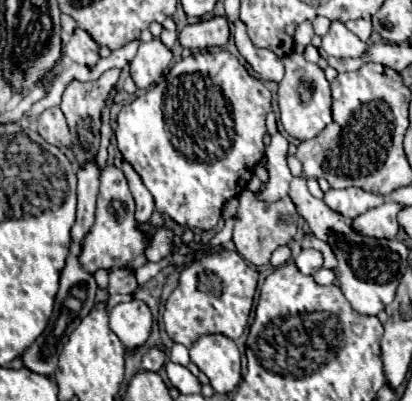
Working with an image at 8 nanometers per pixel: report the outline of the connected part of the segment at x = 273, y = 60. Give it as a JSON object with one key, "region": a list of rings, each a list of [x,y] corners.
{"region":[[[238,20],[234,24],[234,42],[236,42],[236,48],[238,52],[244,56],[244,60],[252,66],[252,70],[256,74],[260,74],[262,80],[272,80],[272,82],[280,82],[282,80],[282,74],[284,74],[284,66],[282,66],[282,60],[272,52],[272,50],[262,50],[262,48],[256,48],[248,34],[246,34],[246,26]]]}

